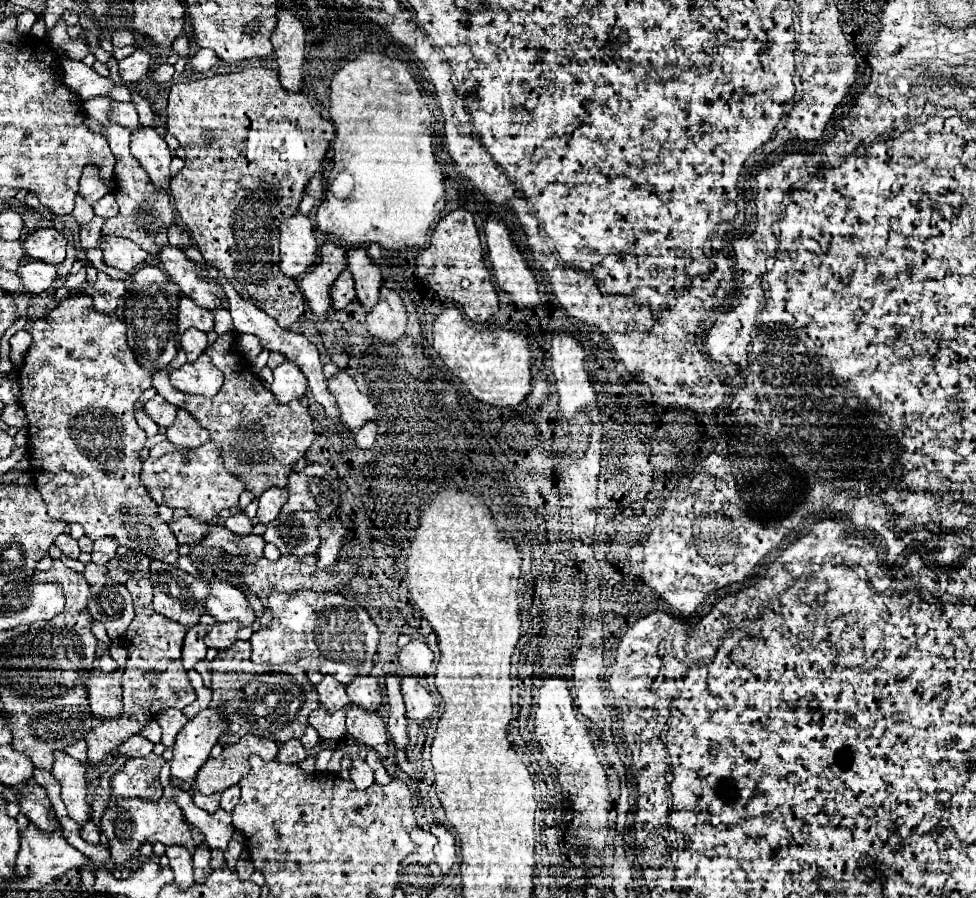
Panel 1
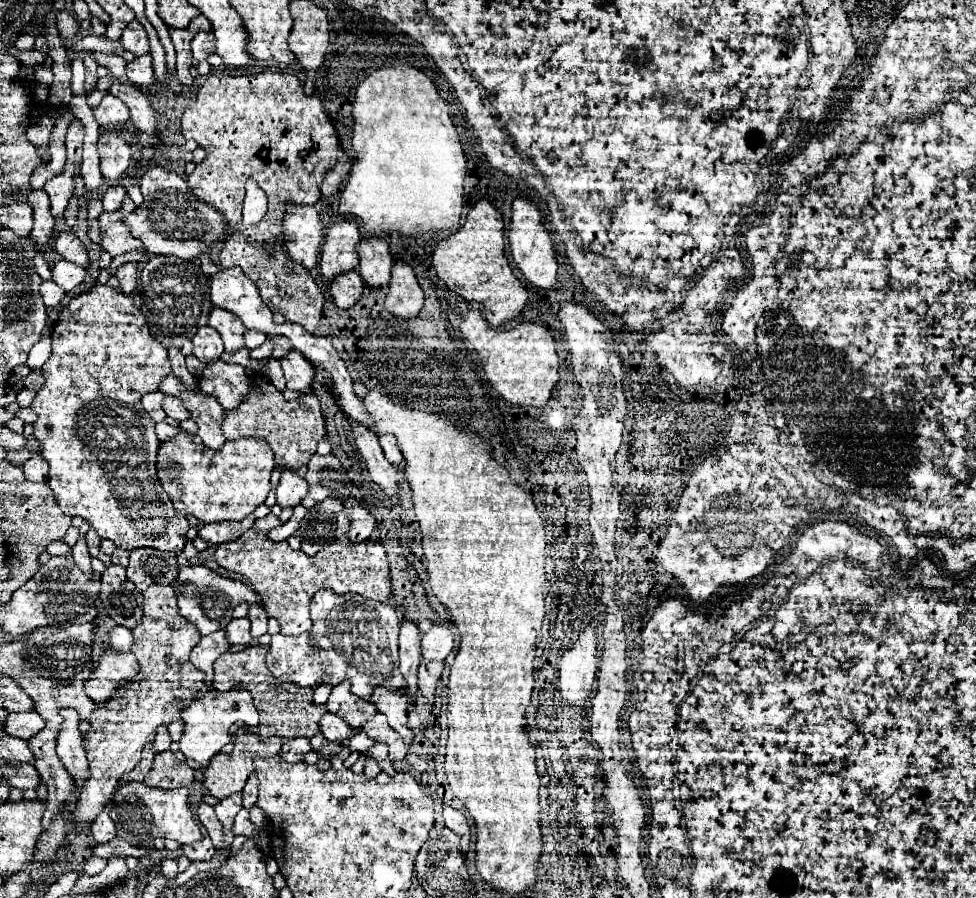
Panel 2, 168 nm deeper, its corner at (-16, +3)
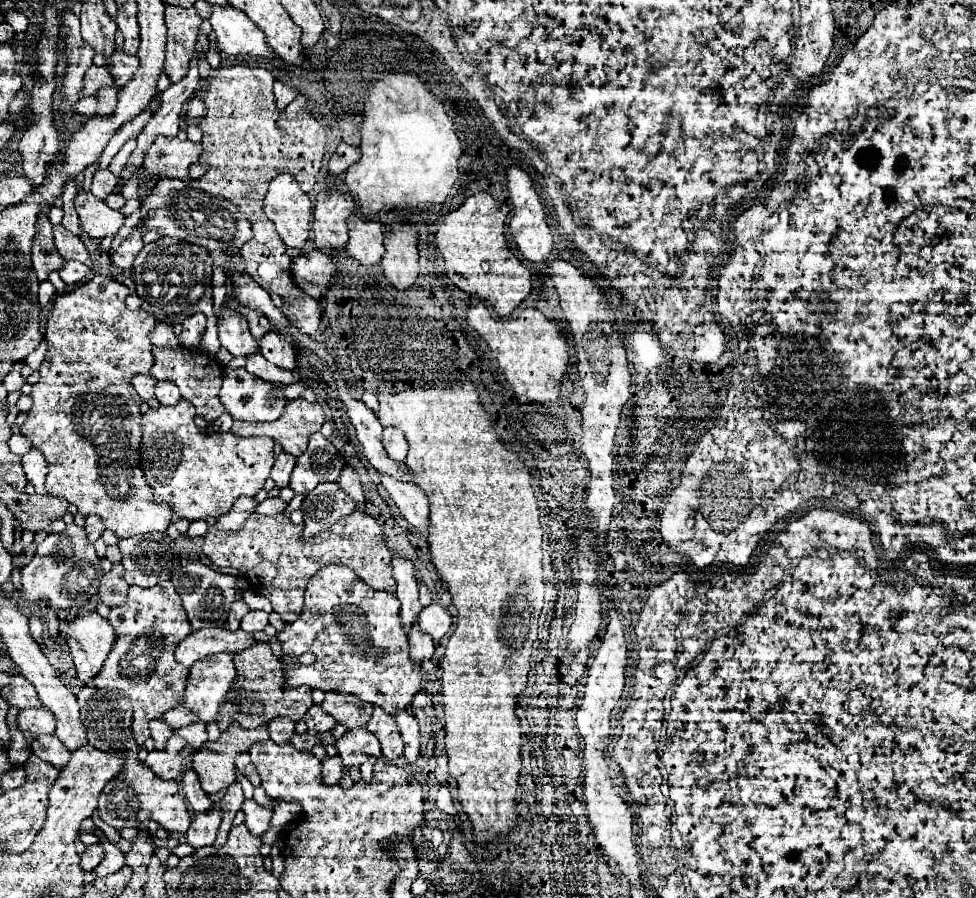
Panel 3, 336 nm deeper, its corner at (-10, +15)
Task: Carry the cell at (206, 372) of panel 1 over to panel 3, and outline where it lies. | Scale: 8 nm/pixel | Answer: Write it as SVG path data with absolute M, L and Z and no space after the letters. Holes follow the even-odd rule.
M226 369L224 373L224 385L220 389L220 401L224 403L226 411L232 415L236 421L246 421L246 423L262 423L262 421L276 421L282 417L284 407L288 399L284 397L284 391L280 385L268 383L246 369Z

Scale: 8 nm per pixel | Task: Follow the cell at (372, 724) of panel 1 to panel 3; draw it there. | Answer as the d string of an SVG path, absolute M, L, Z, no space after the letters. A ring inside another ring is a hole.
M374 707L374 715L366 723L366 729L378 737L378 741L382 745L382 755L386 761L394 761L394 759L402 757L404 743L402 743L398 725L388 713L384 713L384 709Z

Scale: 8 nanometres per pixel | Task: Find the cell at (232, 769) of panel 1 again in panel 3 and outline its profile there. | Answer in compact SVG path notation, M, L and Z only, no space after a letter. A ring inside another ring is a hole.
M232 723L216 741L204 743L204 745L192 755L192 767L194 767L194 771L196 771L198 777L200 777L202 789L204 789L208 795L212 795L212 793L218 793L220 789L232 785L234 779L236 779L236 771L234 771L234 759L236 759L236 755L246 753L254 743L260 743L260 741L266 741L266 739L268 739L268 729L266 729L266 727L242 729L240 725L234 725L234 723Z

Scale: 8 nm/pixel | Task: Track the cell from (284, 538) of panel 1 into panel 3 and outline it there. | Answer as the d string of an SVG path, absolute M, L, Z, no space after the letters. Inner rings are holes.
M320 483L314 491L306 495L302 503L304 509L304 541L314 537L318 531L328 529L340 517L346 517L358 509L358 505L350 499L346 491L340 489L338 483Z

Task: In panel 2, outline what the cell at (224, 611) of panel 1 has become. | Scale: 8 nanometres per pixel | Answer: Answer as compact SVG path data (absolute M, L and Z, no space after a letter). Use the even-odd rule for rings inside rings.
M250 603L248 607L248 619L252 623L252 637L260 637L268 629L268 613L262 603Z

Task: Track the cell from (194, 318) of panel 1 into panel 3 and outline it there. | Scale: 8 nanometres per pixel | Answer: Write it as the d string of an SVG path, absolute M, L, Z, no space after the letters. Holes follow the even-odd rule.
M222 305L222 309L216 313L218 317L218 335L222 347L226 347L234 357L250 357L258 353L258 341L250 335L246 319Z

